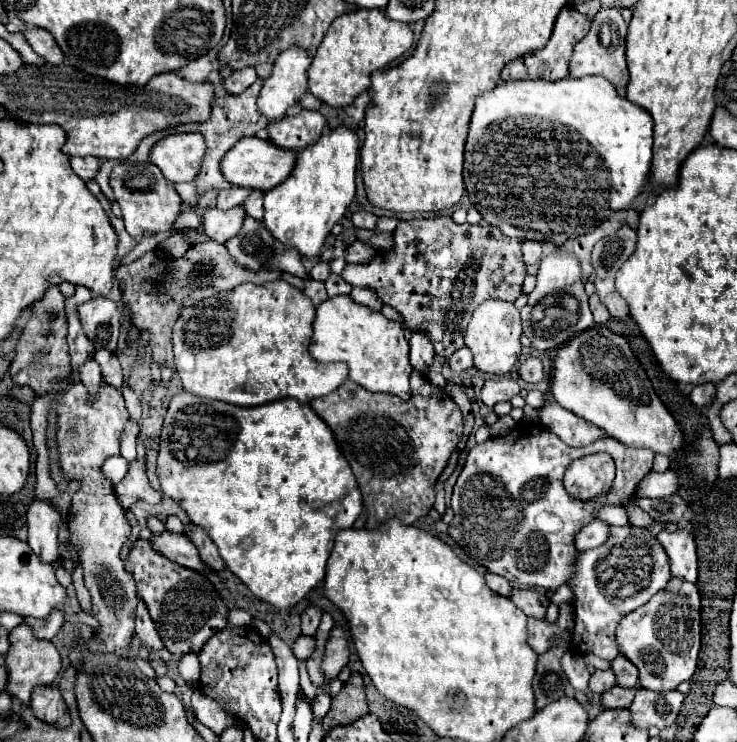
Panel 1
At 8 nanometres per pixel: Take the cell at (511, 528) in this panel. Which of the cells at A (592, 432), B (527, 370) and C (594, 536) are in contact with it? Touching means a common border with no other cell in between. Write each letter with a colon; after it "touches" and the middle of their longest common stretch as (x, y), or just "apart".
A: touches (565, 442)
B: apart
C: touches (579, 531)

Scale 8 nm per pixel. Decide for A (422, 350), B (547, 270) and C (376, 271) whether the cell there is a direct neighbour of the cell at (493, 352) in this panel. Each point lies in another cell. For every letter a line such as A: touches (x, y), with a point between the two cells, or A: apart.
A: apart
B: touches (521, 321)
C: touches (475, 309)

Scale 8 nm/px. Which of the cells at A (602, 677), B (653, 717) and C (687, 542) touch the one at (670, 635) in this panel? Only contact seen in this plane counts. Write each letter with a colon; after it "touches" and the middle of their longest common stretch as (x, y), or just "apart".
A: apart
B: touches (657, 691)
C: touches (684, 580)

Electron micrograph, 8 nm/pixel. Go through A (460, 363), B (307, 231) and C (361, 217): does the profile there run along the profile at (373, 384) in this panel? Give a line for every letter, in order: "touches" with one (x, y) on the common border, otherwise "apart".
A: apart
B: apart
C: apart

